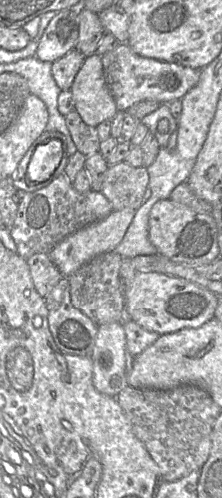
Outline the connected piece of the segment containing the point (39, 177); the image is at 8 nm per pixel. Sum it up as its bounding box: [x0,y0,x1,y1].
[27,138,64,182]

